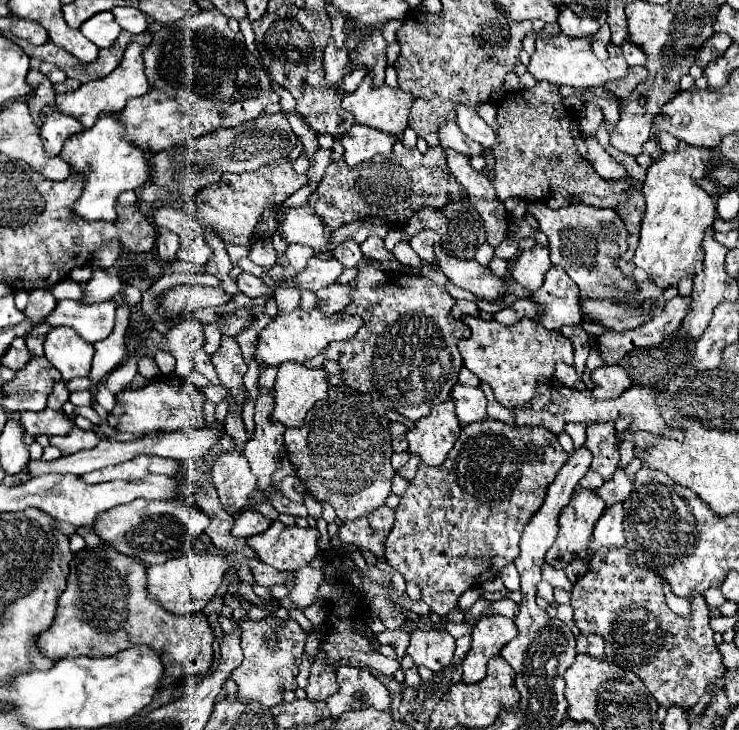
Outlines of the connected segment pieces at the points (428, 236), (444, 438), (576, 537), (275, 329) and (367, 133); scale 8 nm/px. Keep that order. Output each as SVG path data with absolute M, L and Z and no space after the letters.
M421 229L421 231L419 231L417 235L413 235L411 241L409 241L411 249L413 249L421 259L425 259L425 261L429 261L429 263L435 261L433 245L437 245L437 243L441 243L441 239L439 239L439 235L437 235L433 229Z
M445 401L437 407L433 407L431 413L427 417L419 419L415 423L415 427L405 435L405 439L409 443L407 453L421 457L421 461L429 467L439 467L447 459L447 453L453 449L453 443L457 441L459 431L461 431L461 423L453 411L453 401Z
M575 491L571 503L559 517L559 535L545 561L557 569L565 569L573 559L587 555L587 543L597 519L603 515L605 503L595 491Z
M317 307L311 311L295 309L291 313L279 313L261 333L255 343L255 361L259 365L273 365L279 367L285 361L307 361L319 355L331 341L347 341L351 339L359 327L363 325L363 319L357 315L347 313L333 313L327 317Z
M357 123L349 129L347 135L343 135L339 139L339 143L345 149L343 159L349 167L355 167L357 163L371 159L377 153L381 153L381 155L391 153L391 147L395 141L397 141L397 137L393 137L393 135L385 135L379 129L371 129L371 127L357 125Z

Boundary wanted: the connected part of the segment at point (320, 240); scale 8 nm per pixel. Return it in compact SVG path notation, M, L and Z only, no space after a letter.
M303 205L303 207L291 207L283 213L281 237L287 243L301 243L321 253L329 243L331 229L309 205Z

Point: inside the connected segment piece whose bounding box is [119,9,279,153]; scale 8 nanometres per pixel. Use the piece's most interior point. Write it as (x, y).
(202, 77)

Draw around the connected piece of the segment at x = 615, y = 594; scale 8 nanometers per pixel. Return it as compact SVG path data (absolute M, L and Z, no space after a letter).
M617 547L613 551L599 549L591 559L591 569L583 579L579 579L573 587L571 607L575 611L575 623L583 635L597 633L605 641L605 659L639 675L651 695L663 707L681 707L687 709L699 701L699 697L707 691L711 679L721 677L723 657L715 647L713 629L709 627L709 609L703 595L695 595L691 601L691 617L677 617L669 607L663 595L663 577L655 571L641 569L635 563L633 553L627 547Z

